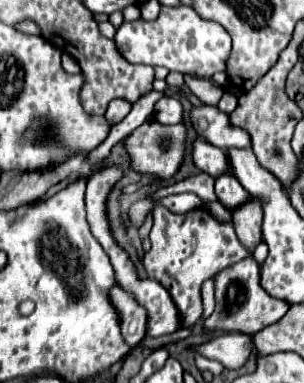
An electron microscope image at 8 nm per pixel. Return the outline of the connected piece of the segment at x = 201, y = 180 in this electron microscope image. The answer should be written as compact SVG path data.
M198 173L198 175L192 175L180 183L174 183L174 185L168 185L168 187L162 187L158 189L152 199L158 201L162 197L168 197L172 193L186 193L186 191L192 191L196 193L204 203L210 203L210 201L216 201L216 193L214 193L214 179L208 175L208 173Z

